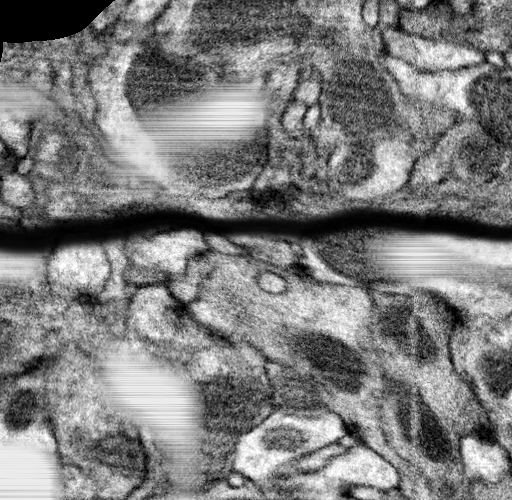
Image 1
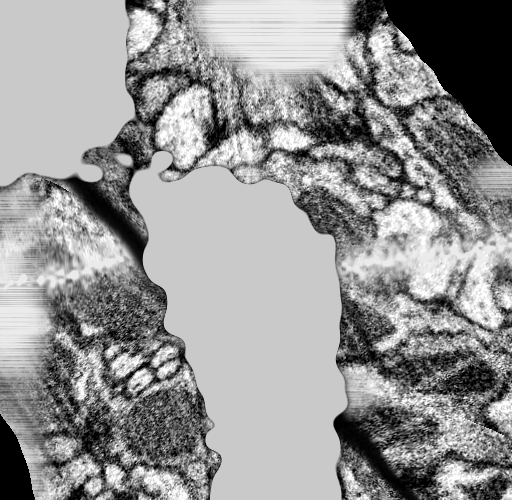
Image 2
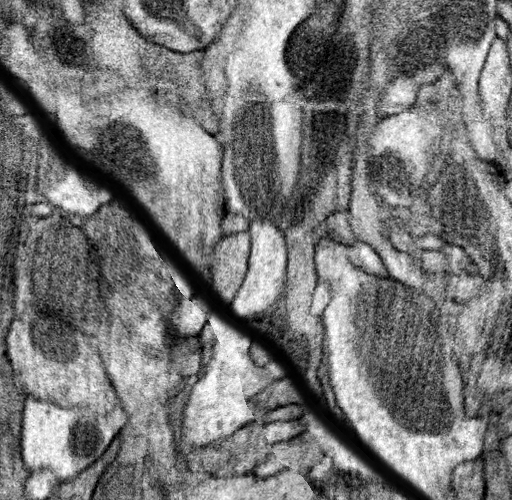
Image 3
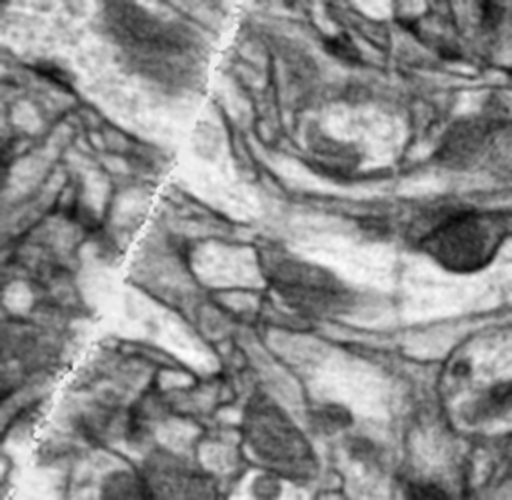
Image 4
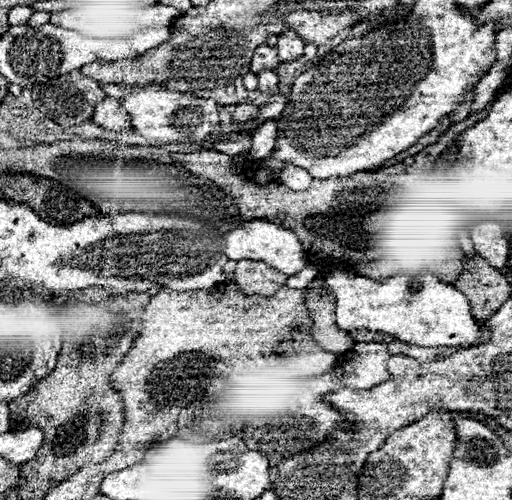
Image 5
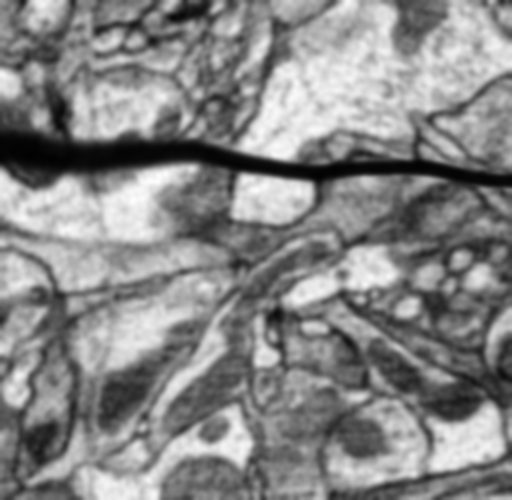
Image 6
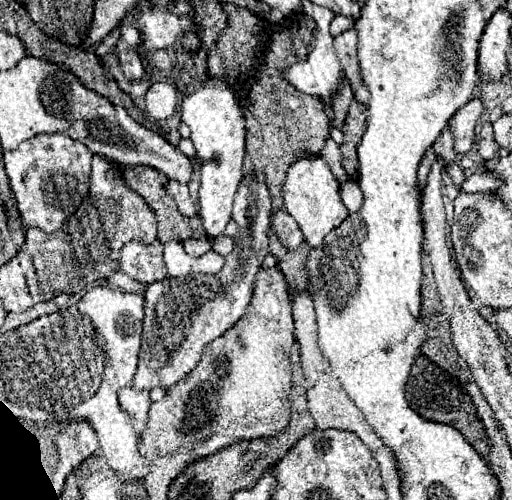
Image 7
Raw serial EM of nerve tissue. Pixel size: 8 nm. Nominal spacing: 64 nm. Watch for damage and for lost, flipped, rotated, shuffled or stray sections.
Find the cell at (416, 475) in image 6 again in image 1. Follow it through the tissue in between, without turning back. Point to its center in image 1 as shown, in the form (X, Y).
(82, 413)

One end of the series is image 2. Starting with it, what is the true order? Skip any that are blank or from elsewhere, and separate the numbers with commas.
2, 1, 5, 3, 4, 7, 6

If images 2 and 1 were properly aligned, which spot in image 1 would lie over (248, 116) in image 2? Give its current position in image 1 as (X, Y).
(88, 350)

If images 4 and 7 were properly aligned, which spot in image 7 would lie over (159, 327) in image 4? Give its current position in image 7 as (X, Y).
(219, 166)

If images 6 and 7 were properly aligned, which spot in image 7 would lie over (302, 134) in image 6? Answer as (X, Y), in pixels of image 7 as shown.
(383, 127)

